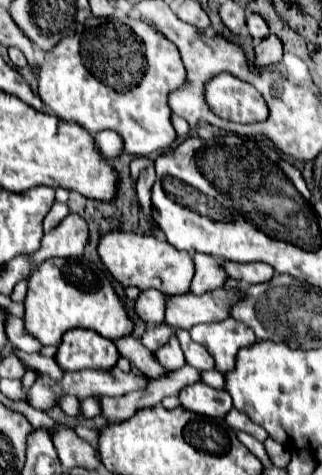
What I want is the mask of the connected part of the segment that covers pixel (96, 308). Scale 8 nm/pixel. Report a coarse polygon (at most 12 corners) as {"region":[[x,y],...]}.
{"region":[[88,258],[28,278],[26,330],[44,346],[72,328],[108,340],[134,320]]}

